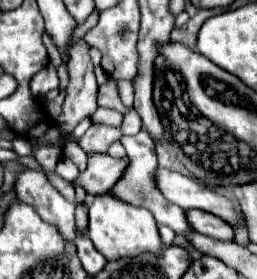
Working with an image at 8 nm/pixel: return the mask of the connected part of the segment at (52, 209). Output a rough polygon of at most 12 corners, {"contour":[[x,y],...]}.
{"contour":[[43,173],[17,177],[17,199],[75,245],[75,203]]}

